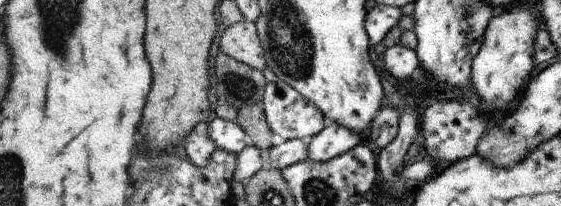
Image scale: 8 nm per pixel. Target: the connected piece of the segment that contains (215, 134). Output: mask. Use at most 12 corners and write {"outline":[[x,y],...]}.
{"outline":[[215,115],[208,132],[217,148],[239,155],[249,145],[237,121]]}

